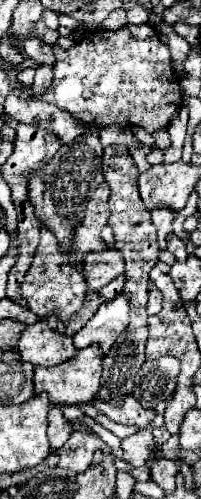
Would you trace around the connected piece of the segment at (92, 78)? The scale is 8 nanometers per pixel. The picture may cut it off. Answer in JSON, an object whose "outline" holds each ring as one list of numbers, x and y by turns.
{"outline":[[151,24,87,32,71,50,53,46,53,54,53,82,39,96,31,92,31,98,55,104,89,126,141,126,153,134,167,128,173,112,183,102,169,48,159,40]]}

